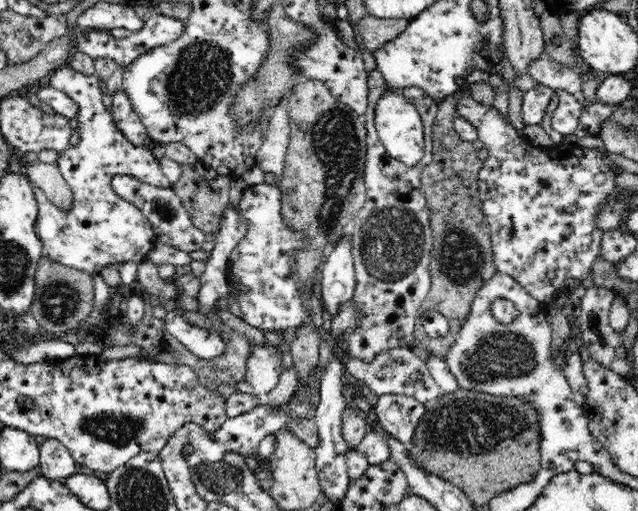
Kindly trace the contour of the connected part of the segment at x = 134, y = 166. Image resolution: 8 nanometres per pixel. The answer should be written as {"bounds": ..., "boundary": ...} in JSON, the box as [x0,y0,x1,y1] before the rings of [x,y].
{"bounds":[33,65,170,273],"boundary":[[[66,65],[48,76],[48,84],[66,93],[78,105],[78,132],[80,142],[58,152],[56,165],[71,188],[73,199],[68,210],[55,207],[40,187],[33,191],[38,203],[35,232],[43,243],[44,255],[66,267],[98,273],[106,266],[133,261],[138,265],[147,260],[149,251],[157,243],[153,224],[143,212],[113,188],[115,176],[131,176],[159,188],[169,188],[170,181],[159,165],[159,159],[147,146],[137,146],[129,141],[115,125],[110,110],[103,104],[100,78],[85,75]]]}

